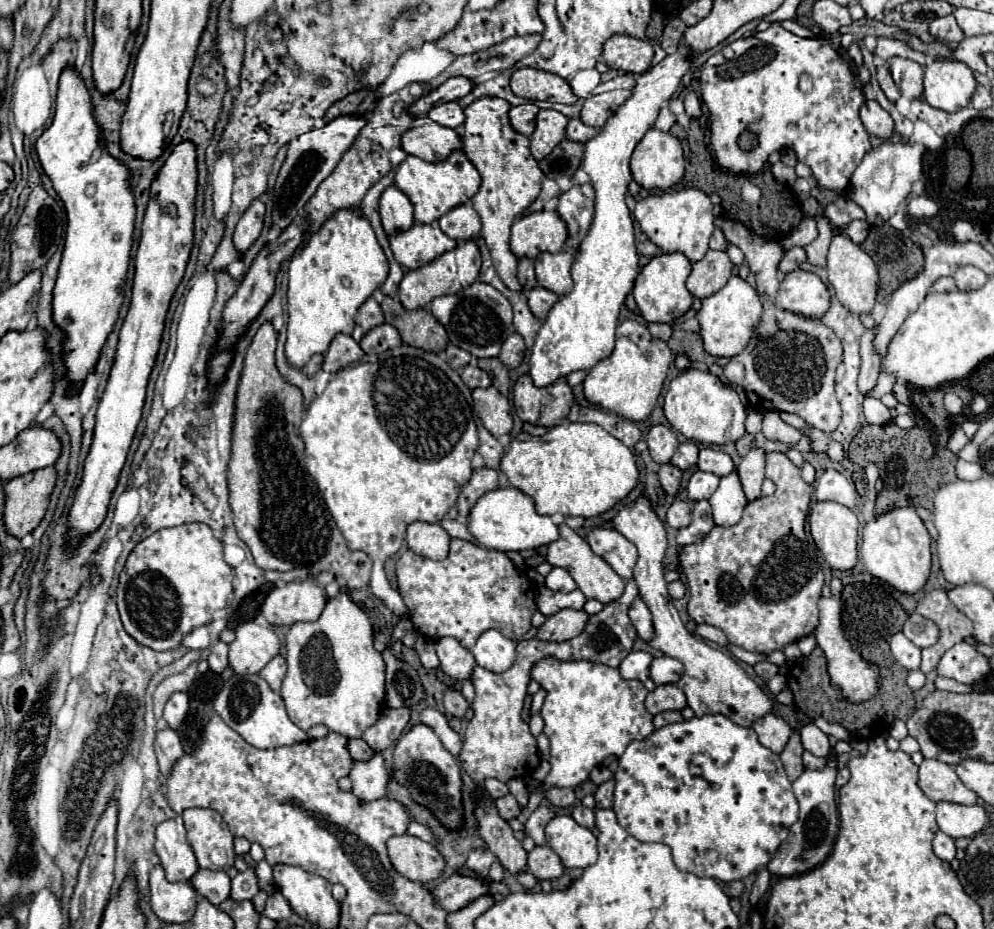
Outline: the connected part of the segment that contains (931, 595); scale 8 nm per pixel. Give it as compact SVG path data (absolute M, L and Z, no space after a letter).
M943 589L929 591L915 607L917 615L923 615L931 619L939 627L939 641L927 649L923 649L923 661L921 671L929 673L937 667L939 659L947 649L951 649L955 643L965 641L973 633L971 621L951 605L947 599L947 593Z

